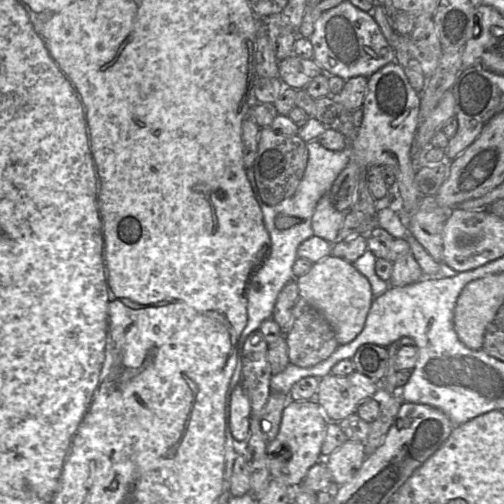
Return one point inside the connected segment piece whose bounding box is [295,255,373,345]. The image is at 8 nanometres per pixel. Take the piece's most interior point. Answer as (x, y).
(333, 286)

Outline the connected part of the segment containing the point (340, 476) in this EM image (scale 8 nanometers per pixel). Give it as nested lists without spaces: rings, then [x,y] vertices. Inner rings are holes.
[[[348,439],[325,458],[325,464],[340,486],[354,477],[365,457],[365,443]]]

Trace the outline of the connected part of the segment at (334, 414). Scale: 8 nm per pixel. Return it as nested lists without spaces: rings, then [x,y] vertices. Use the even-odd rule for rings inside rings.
[[[356,371],[346,376],[328,374],[318,379],[316,402],[325,417],[335,422],[357,413],[359,405],[373,398],[381,383]]]

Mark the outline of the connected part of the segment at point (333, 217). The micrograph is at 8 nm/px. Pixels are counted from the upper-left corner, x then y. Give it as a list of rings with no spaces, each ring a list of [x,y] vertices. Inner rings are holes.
[[[324,194],[312,217],[314,235],[325,239],[331,244],[337,241],[338,233],[343,225],[346,212],[338,211],[332,204],[330,194]]]

